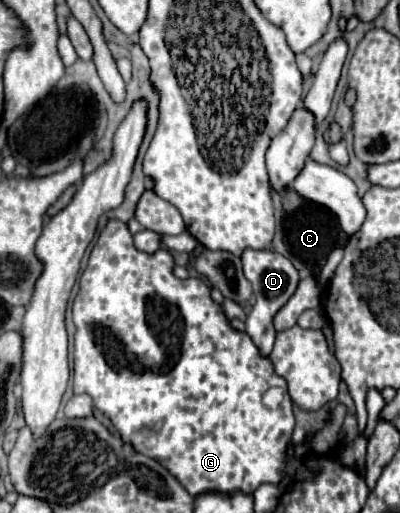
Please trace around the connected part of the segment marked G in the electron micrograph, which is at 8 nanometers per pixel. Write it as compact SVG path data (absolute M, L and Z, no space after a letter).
M119 219L107 221L107 225L101 229L99 239L89 255L87 269L83 271L83 275L79 279L79 293L73 301L73 323L77 327L75 359L73 359L75 361L75 395L79 395L79 393L91 395L95 407L111 419L111 423L119 431L121 439L127 441L129 445L133 445L135 451L159 461L173 477L177 477L177 481L193 497L199 497L203 493L213 493L213 491L227 493L227 495L241 491L245 495L251 495L259 485L279 483L286 475L292 476L296 480L313 477L313 473L305 467L302 461L289 457L285 453L287 445L289 445L289 437L293 433L293 425L295 425L291 397L285 395L285 407L279 407L275 411L265 409L265 405L261 403L261 395L267 387L271 387L271 385L287 387L287 381L273 371L269 355L263 357L263 353L259 353L259 347L251 341L251 337L247 333L239 333L237 329L231 327L229 319L223 313L223 307L211 299L211 289L201 279L177 279L173 275L173 267L175 267L175 259L167 249L159 249L155 253L143 253L143 251L135 249L133 233L129 231L127 223L123 223Z

